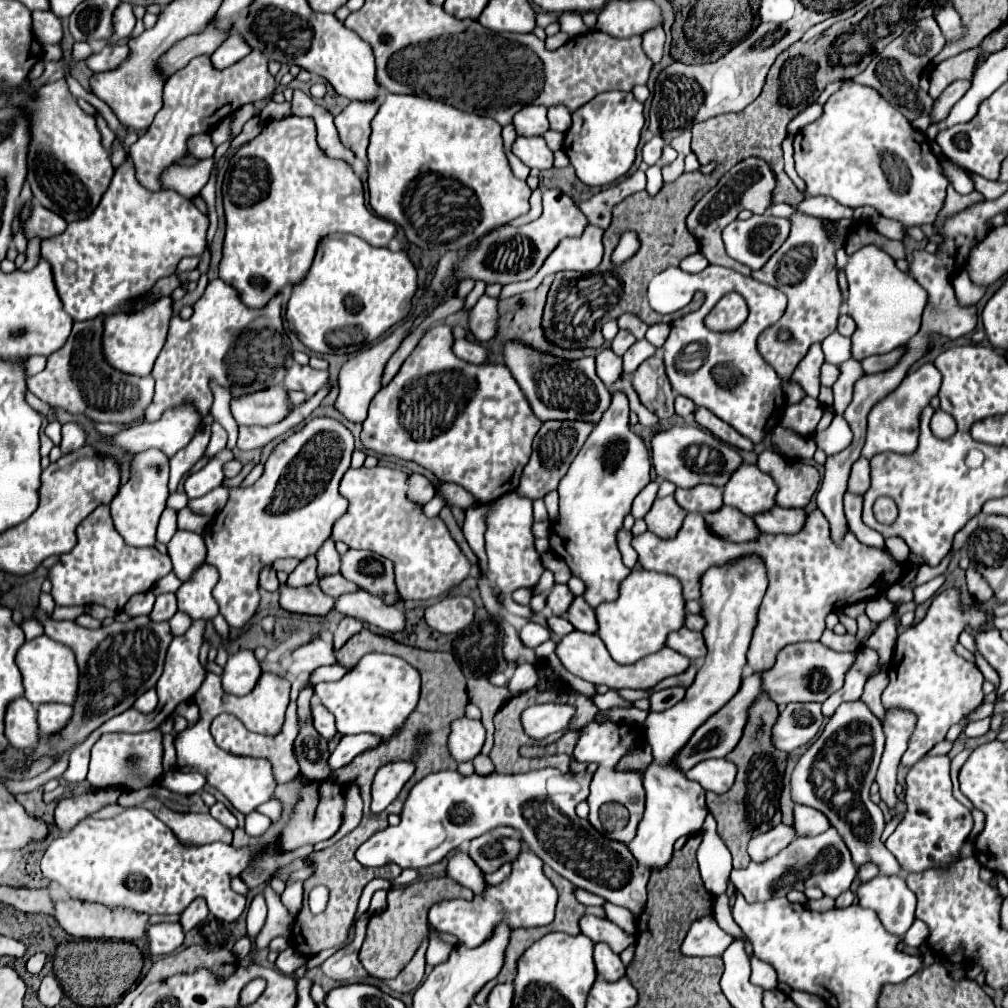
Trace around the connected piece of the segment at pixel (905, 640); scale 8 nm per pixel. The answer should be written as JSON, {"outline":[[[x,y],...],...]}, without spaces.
{"outline":[[[948,588],[934,598],[928,614],[920,624],[906,628],[898,636],[888,668],[890,684],[882,694],[882,704],[900,704],[902,708],[916,712],[918,716],[916,730],[908,742],[908,750],[902,756],[904,766],[914,766],[938,742],[944,740],[946,732],[956,722],[960,722],[982,704],[984,676],[974,662],[962,660],[962,656],[954,652],[954,646],[958,644],[958,636],[964,632],[966,626],[982,630],[986,618],[988,616],[982,608],[974,604],[962,606],[958,588]]]}

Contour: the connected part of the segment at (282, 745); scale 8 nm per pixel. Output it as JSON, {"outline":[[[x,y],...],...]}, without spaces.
{"outline":[[[332,664],[332,666],[320,666],[316,668],[308,678],[304,680],[294,680],[294,686],[292,686],[292,692],[290,692],[290,704],[288,704],[288,710],[286,710],[286,718],[284,718],[284,724],[282,724],[282,730],[274,736],[266,736],[266,734],[256,734],[256,732],[250,732],[244,728],[244,724],[230,716],[230,714],[222,714],[218,716],[214,722],[212,722],[212,736],[216,740],[216,744],[232,754],[242,754],[242,756],[256,756],[256,758],[266,758],[270,760],[272,768],[274,768],[274,776],[276,776],[276,782],[282,784],[282,782],[288,782],[292,780],[296,774],[298,774],[298,762],[294,760],[294,752],[292,752],[292,742],[294,742],[294,736],[298,734],[298,716],[296,716],[296,698],[300,694],[300,690],[308,688],[308,686],[316,686],[320,682],[330,682],[330,680],[338,680],[346,674],[346,670],[338,664]]]}

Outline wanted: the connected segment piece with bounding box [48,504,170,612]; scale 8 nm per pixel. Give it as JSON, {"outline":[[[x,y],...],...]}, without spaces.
{"outline":[[[100,504],[76,530],[78,544],[70,554],[62,554],[60,562],[50,568],[52,596],[56,606],[100,604],[120,612],[124,604],[140,592],[148,592],[156,580],[170,572],[168,556],[152,548],[128,546],[116,532],[108,506]]]}

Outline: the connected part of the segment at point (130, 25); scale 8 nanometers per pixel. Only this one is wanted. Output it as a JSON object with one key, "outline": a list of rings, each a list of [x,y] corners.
{"outline":[[[120,4],[116,8],[116,14],[114,14],[114,38],[122,40],[122,38],[128,38],[132,34],[136,26],[136,16],[132,12],[132,4]]]}

